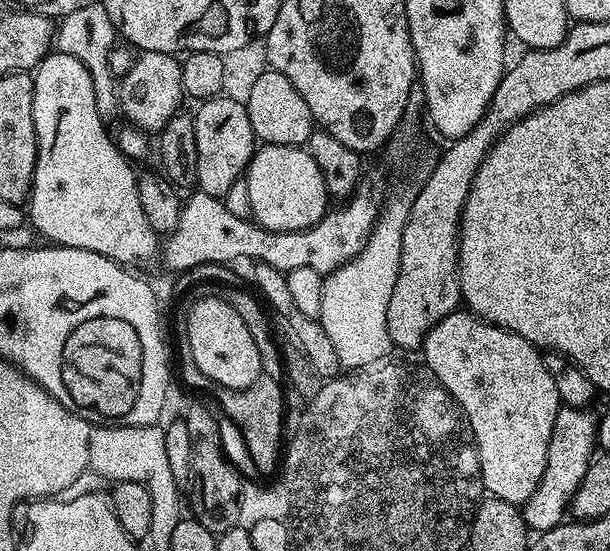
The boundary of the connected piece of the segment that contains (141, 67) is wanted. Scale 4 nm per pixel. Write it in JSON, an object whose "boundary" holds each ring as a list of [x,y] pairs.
{"boundary":[[[140,52],[137,60],[128,68],[124,80],[119,81],[119,111],[129,125],[141,132],[159,133],[170,118],[181,111],[180,100],[185,99],[180,73],[181,61],[167,52]]]}

